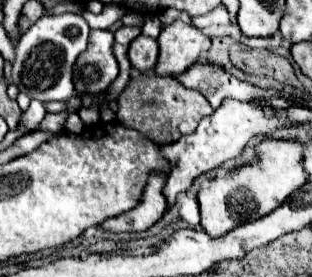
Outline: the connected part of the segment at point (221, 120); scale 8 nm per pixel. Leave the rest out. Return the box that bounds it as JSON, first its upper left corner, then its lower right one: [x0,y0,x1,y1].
[162,99,292,207]

